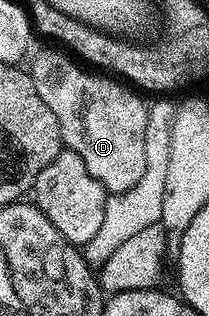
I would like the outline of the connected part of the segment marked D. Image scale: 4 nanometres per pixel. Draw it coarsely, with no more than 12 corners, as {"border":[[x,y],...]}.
{"border":[[58,48],[30,58],[64,146],[108,194],[145,175],[148,102]]}

